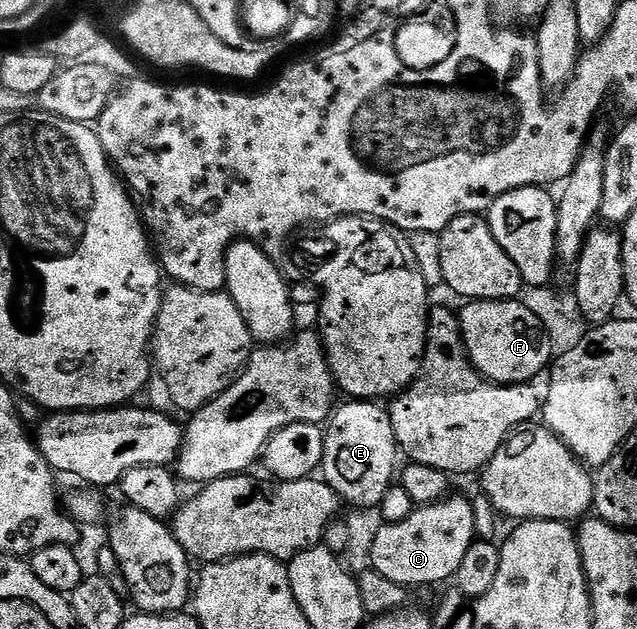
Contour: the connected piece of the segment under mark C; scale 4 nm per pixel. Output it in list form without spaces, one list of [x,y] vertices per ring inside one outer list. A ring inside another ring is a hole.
[[[449,496],[434,506],[418,506],[401,522],[390,522],[379,527],[372,542],[371,569],[386,580],[405,588],[436,586],[439,582],[455,579],[467,549],[477,541],[474,508],[466,497]]]

